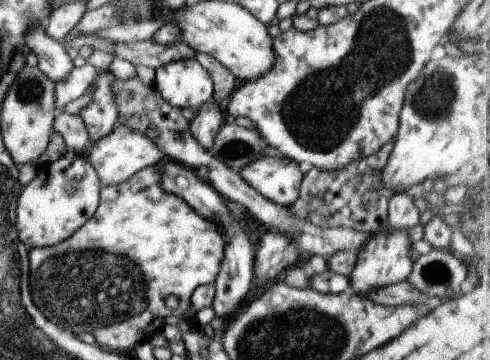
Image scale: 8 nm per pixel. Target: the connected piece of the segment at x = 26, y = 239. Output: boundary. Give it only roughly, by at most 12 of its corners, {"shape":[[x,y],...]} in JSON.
{"shape":[[73,151],[38,167],[16,202],[29,249],[93,216],[100,182]]}

